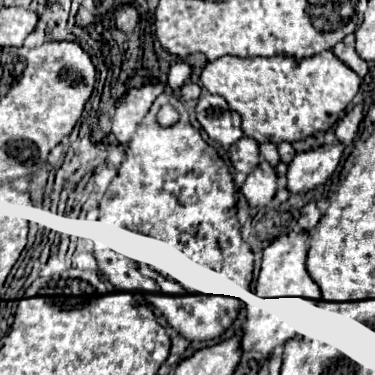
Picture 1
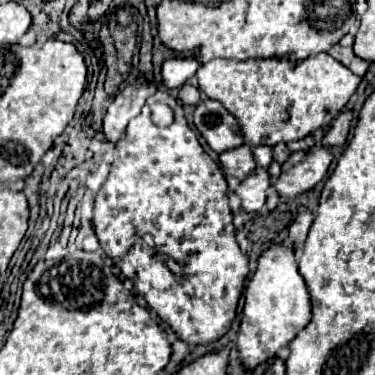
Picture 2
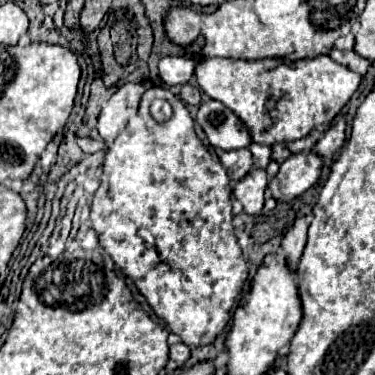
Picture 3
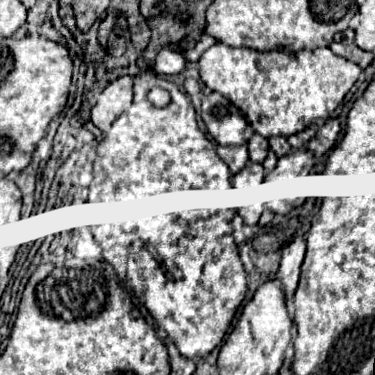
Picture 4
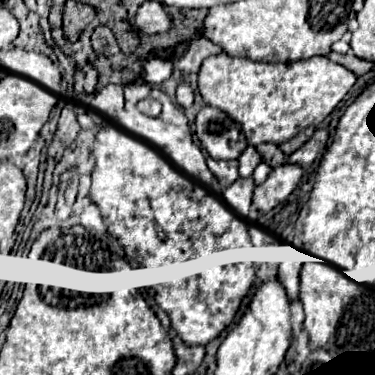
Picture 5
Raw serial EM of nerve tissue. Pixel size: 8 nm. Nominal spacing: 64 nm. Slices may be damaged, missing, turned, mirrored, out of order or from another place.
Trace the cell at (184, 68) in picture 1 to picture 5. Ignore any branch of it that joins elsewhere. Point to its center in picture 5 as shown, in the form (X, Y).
(156, 71)

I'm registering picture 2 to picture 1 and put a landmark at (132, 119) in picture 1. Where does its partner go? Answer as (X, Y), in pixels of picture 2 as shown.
(128, 120)

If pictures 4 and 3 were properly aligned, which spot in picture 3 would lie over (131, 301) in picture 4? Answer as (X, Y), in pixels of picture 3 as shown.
(129, 290)

